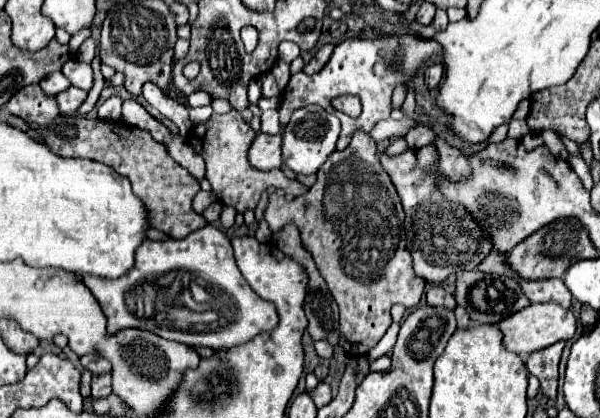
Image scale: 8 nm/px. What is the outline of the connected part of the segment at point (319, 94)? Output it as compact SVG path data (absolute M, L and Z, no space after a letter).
M410 35L404 37L356 37L356 39L344 39L340 45L334 47L334 53L330 61L320 69L316 75L306 75L306 73L294 73L286 89L282 91L282 101L280 101L280 125L284 127L290 121L290 113L294 109L306 107L306 105L322 105L324 109L330 105L330 101L338 95L358 95L362 99L362 115L358 119L350 119L348 115L336 111L336 117L342 123L342 131L336 143L336 149L342 151L348 143L350 137L356 129L370 131L376 121L388 119L392 105L390 97L392 91L398 83L408 83L418 67L424 61L430 61L434 55L442 55L442 47L434 39L416 39Z

